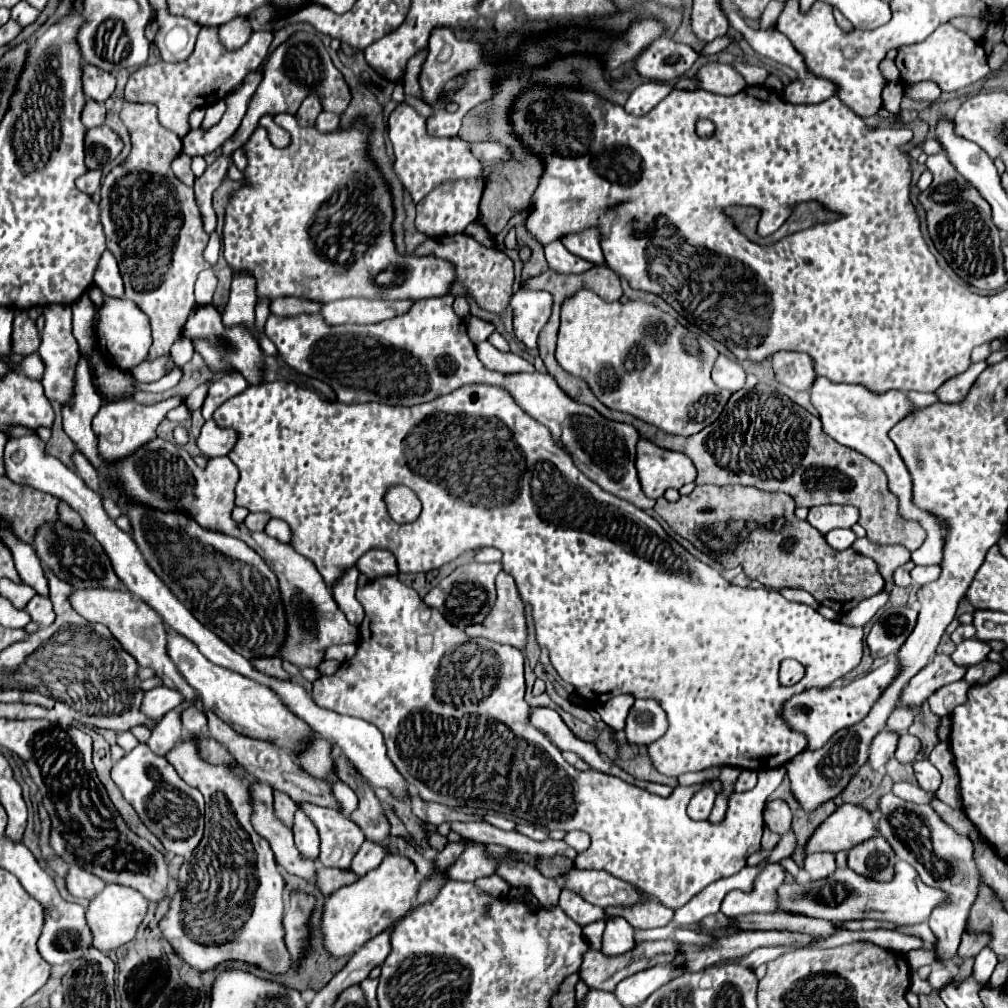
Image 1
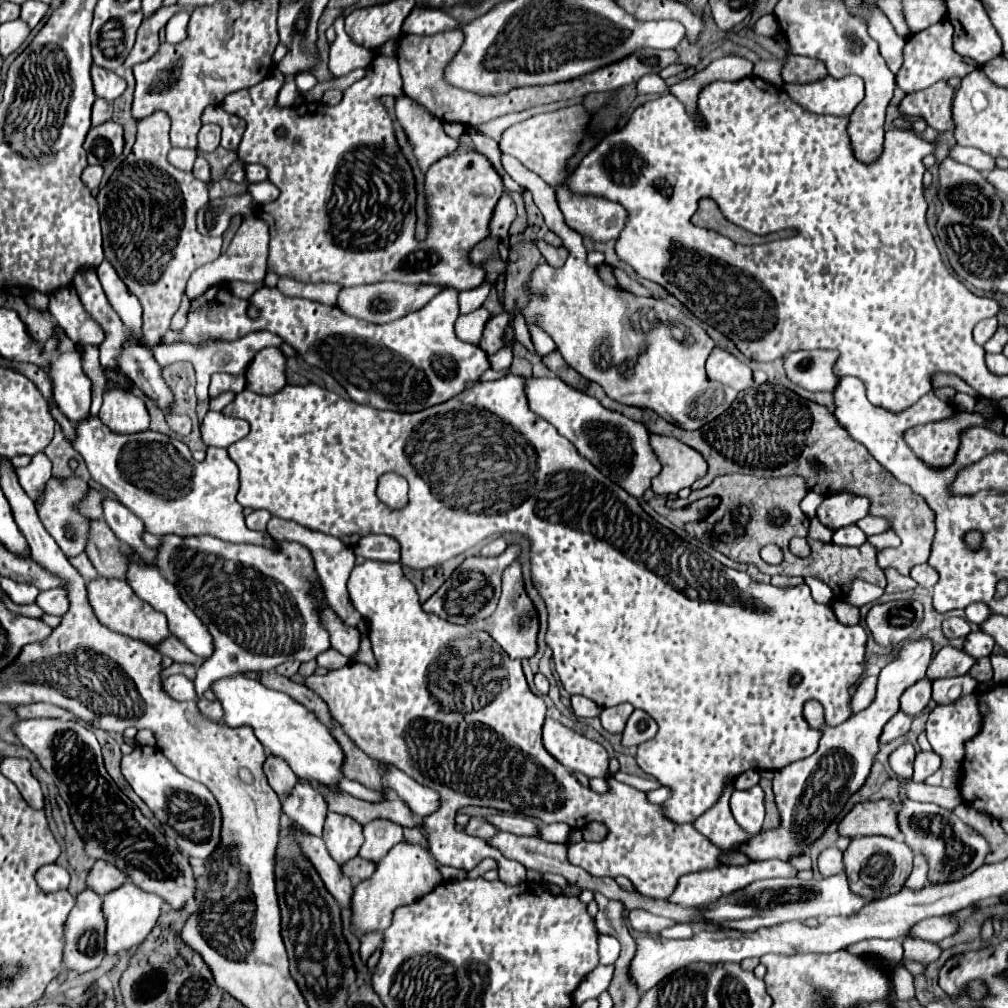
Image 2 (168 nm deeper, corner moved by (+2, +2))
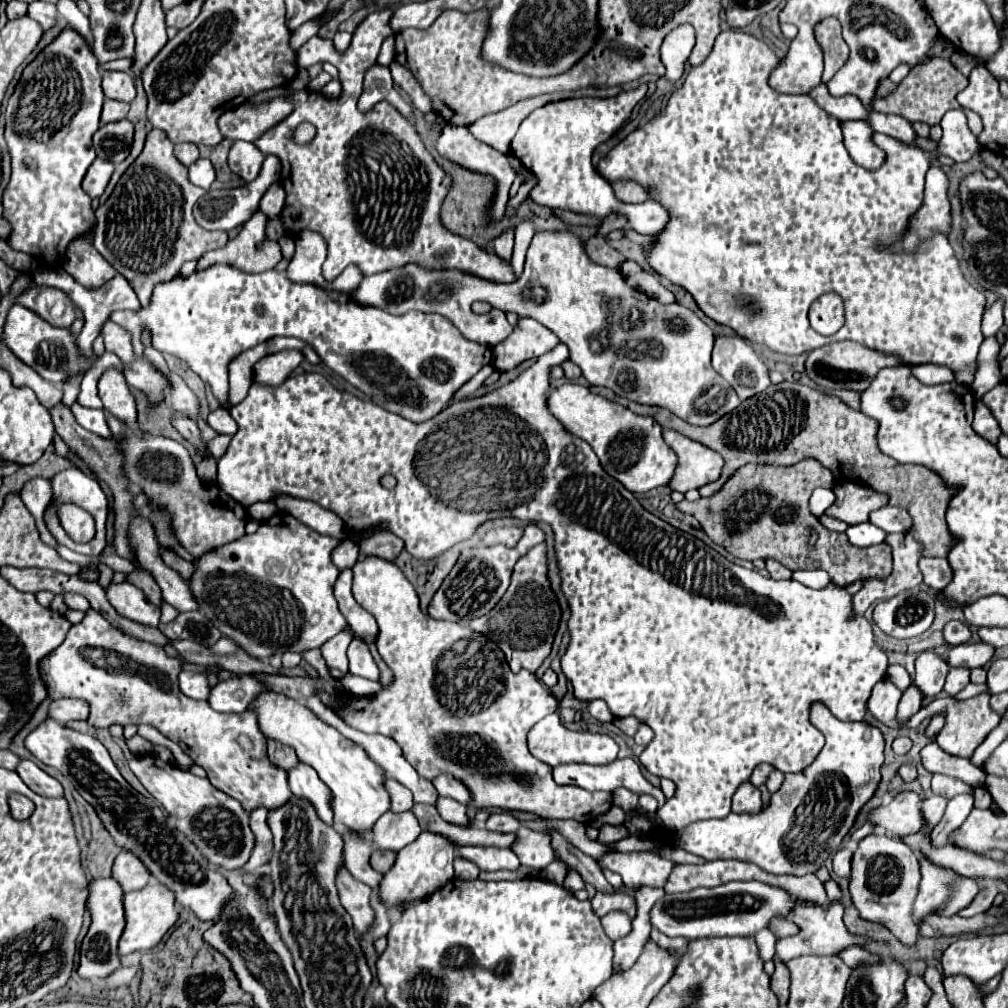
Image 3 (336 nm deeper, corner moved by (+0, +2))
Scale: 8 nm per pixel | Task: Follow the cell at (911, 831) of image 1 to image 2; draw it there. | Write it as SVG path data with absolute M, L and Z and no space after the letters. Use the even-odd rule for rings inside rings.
M904 799L898 811L898 823L908 847L928 859L928 883L952 883L954 879L962 879L978 869L988 853L988 841L980 833L964 825L952 811L938 805Z

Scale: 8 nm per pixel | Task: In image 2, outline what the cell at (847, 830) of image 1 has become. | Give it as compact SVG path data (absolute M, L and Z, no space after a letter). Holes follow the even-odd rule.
M890 801L856 803L852 811L840 821L838 835L848 839L864 835L896 837L900 833L896 823L896 809L892 809L890 805Z

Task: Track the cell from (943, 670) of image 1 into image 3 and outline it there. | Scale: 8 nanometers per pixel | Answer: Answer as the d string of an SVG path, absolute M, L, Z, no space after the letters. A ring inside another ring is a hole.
M964 643L958 647L952 647L946 655L946 661L950 667L984 667L994 657L994 649L988 643Z

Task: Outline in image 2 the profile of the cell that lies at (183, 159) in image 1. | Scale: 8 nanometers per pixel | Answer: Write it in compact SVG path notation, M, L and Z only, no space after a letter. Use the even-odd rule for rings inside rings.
M172 149L168 155L168 161L180 171L192 171L196 155L198 155L196 149Z

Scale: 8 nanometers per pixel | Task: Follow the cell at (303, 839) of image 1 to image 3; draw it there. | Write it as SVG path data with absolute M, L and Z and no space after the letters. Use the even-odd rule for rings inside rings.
M298 763L294 771L288 771L288 783L294 795L306 797L314 803L320 819L324 823L332 823L332 811L330 811L330 791L328 787L318 779L316 771L312 767L306 767L306 763Z

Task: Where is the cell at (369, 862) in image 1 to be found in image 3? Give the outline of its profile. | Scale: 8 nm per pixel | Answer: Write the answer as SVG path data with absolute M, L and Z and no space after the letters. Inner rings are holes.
M388 811L376 821L374 831L372 831L372 841L376 843L378 849L400 851L402 847L418 839L420 833L422 833L422 827L418 819L414 817L414 813Z

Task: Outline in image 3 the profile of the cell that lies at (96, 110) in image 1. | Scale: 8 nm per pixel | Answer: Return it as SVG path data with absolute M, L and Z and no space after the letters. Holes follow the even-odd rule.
M106 99L106 101L104 101L104 109L102 109L100 125L114 123L114 121L122 121L122 119L128 115L128 109L130 109L128 103L114 101L114 99Z

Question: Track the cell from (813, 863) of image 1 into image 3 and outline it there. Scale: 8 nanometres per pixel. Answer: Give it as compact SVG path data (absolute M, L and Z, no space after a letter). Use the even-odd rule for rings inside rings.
M840 849L834 855L834 873L838 877L850 877L850 859L852 859L852 851L848 849Z

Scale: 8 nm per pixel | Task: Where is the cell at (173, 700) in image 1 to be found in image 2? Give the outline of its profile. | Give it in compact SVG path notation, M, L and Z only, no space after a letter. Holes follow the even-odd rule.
M172 675L172 677L164 679L164 693L170 695L172 699L178 699L178 701L192 701L192 699L196 699L194 685L184 675Z

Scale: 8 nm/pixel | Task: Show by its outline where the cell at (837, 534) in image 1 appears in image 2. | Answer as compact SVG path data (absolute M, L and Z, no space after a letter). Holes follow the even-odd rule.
M848 525L848 527L844 527L844 529L838 529L838 531L834 531L834 537L832 537L832 541L836 543L836 545L862 545L864 541L866 541L866 535L856 527L856 525Z

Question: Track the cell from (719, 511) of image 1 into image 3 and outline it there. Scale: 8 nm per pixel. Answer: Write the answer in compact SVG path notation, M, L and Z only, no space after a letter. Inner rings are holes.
M802 459L800 463L790 465L790 467L782 467L776 463L748 463L748 465L740 467L724 483L720 493L712 495L712 499L702 497L694 503L684 499L682 503L678 503L678 509L694 515L700 521L706 535L716 545L722 545L728 553L732 553L738 559L754 561L754 559L772 557L792 571L796 571L796 569L824 569L830 575L832 583L836 583L840 587L848 585L848 569L850 569L850 583L854 583L858 579L890 575L890 571L892 571L892 549L890 549L890 545L880 543L880 545L872 545L872 547L854 547L846 539L846 533L826 531L826 527L822 527L822 523L818 523L818 517L810 513L808 499L810 499L812 491L816 487L826 487L826 485L834 485L834 475L830 469L822 467L816 459ZM810 529L816 529L816 533L818 533L818 541L814 547L808 545Z

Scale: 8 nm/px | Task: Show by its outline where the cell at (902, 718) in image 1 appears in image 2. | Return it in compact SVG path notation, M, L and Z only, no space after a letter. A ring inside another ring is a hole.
M926 677L914 683L912 687L908 687L900 697L900 711L904 711L910 717L918 715L930 701L930 695L932 695L930 687L932 687L932 681L928 681Z

